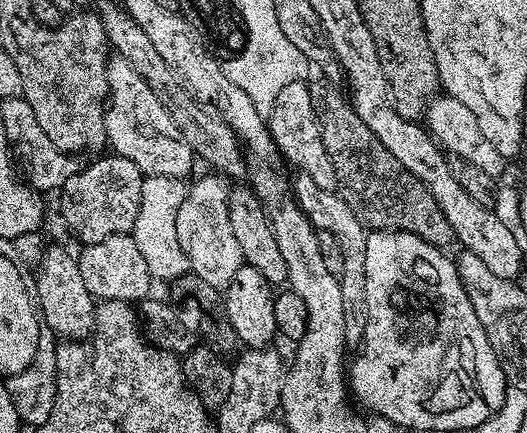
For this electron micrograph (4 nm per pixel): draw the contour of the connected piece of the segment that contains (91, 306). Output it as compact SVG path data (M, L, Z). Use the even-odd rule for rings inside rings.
M49 245L43 251L40 262L35 264L34 271L34 298L43 325L61 334L59 337L64 340L87 339L96 325L97 303L92 294L86 292L86 283L82 281L76 258L68 255L60 246Z

